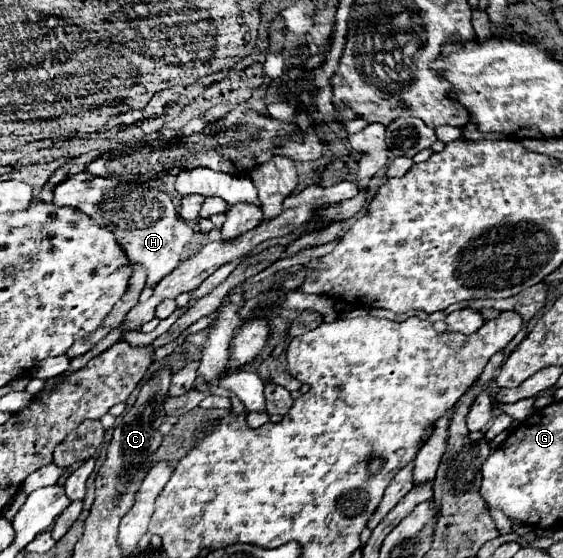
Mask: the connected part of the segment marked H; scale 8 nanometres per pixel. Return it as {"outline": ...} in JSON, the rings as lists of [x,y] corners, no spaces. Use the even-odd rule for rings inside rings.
{"outline":[[[88,171],[70,175],[56,185],[54,203],[58,207],[72,207],[90,215],[98,225],[110,229],[116,243],[124,249],[130,263],[138,263],[148,269],[148,285],[156,285],[174,267],[180,265],[184,247],[192,241],[192,227],[180,219],[180,213],[168,193],[150,187],[148,177],[98,177]]]}

